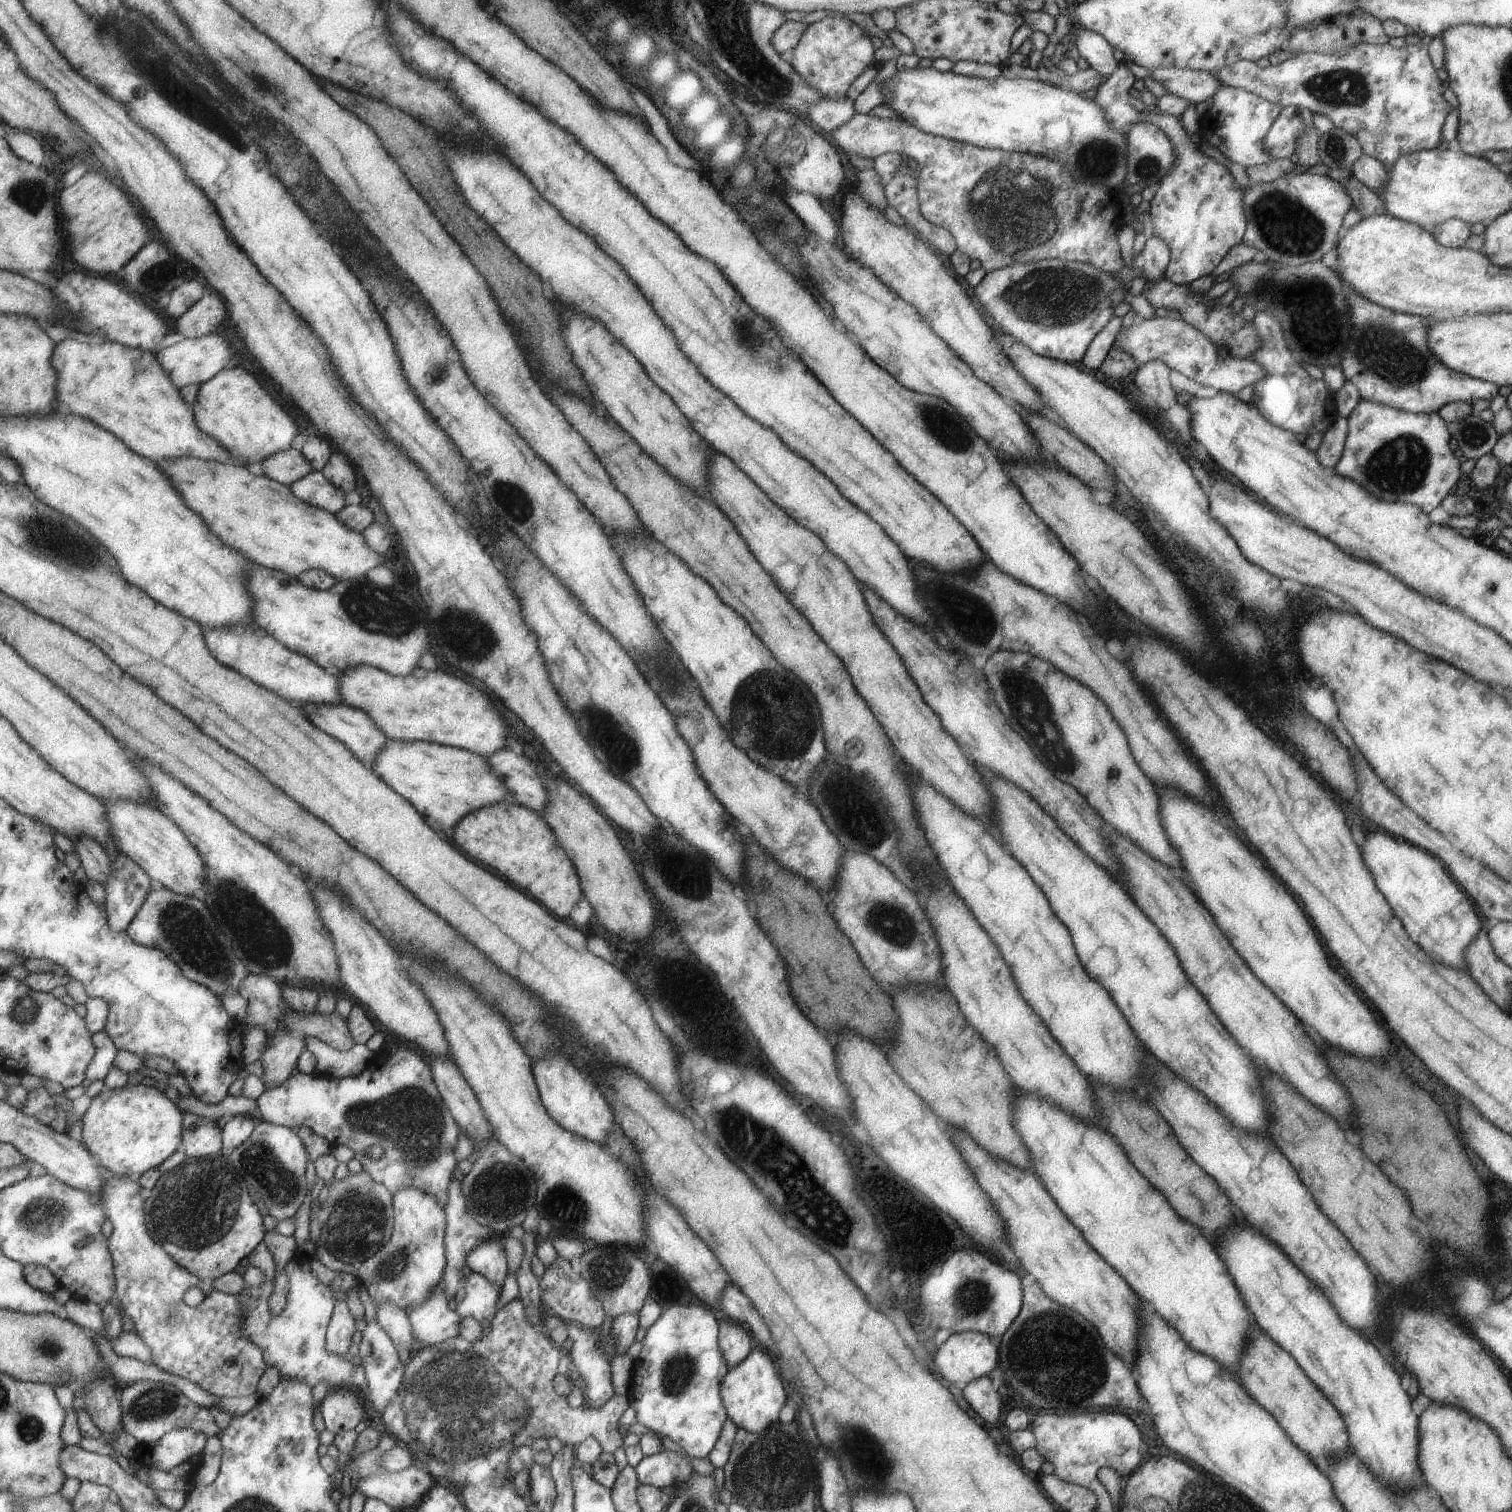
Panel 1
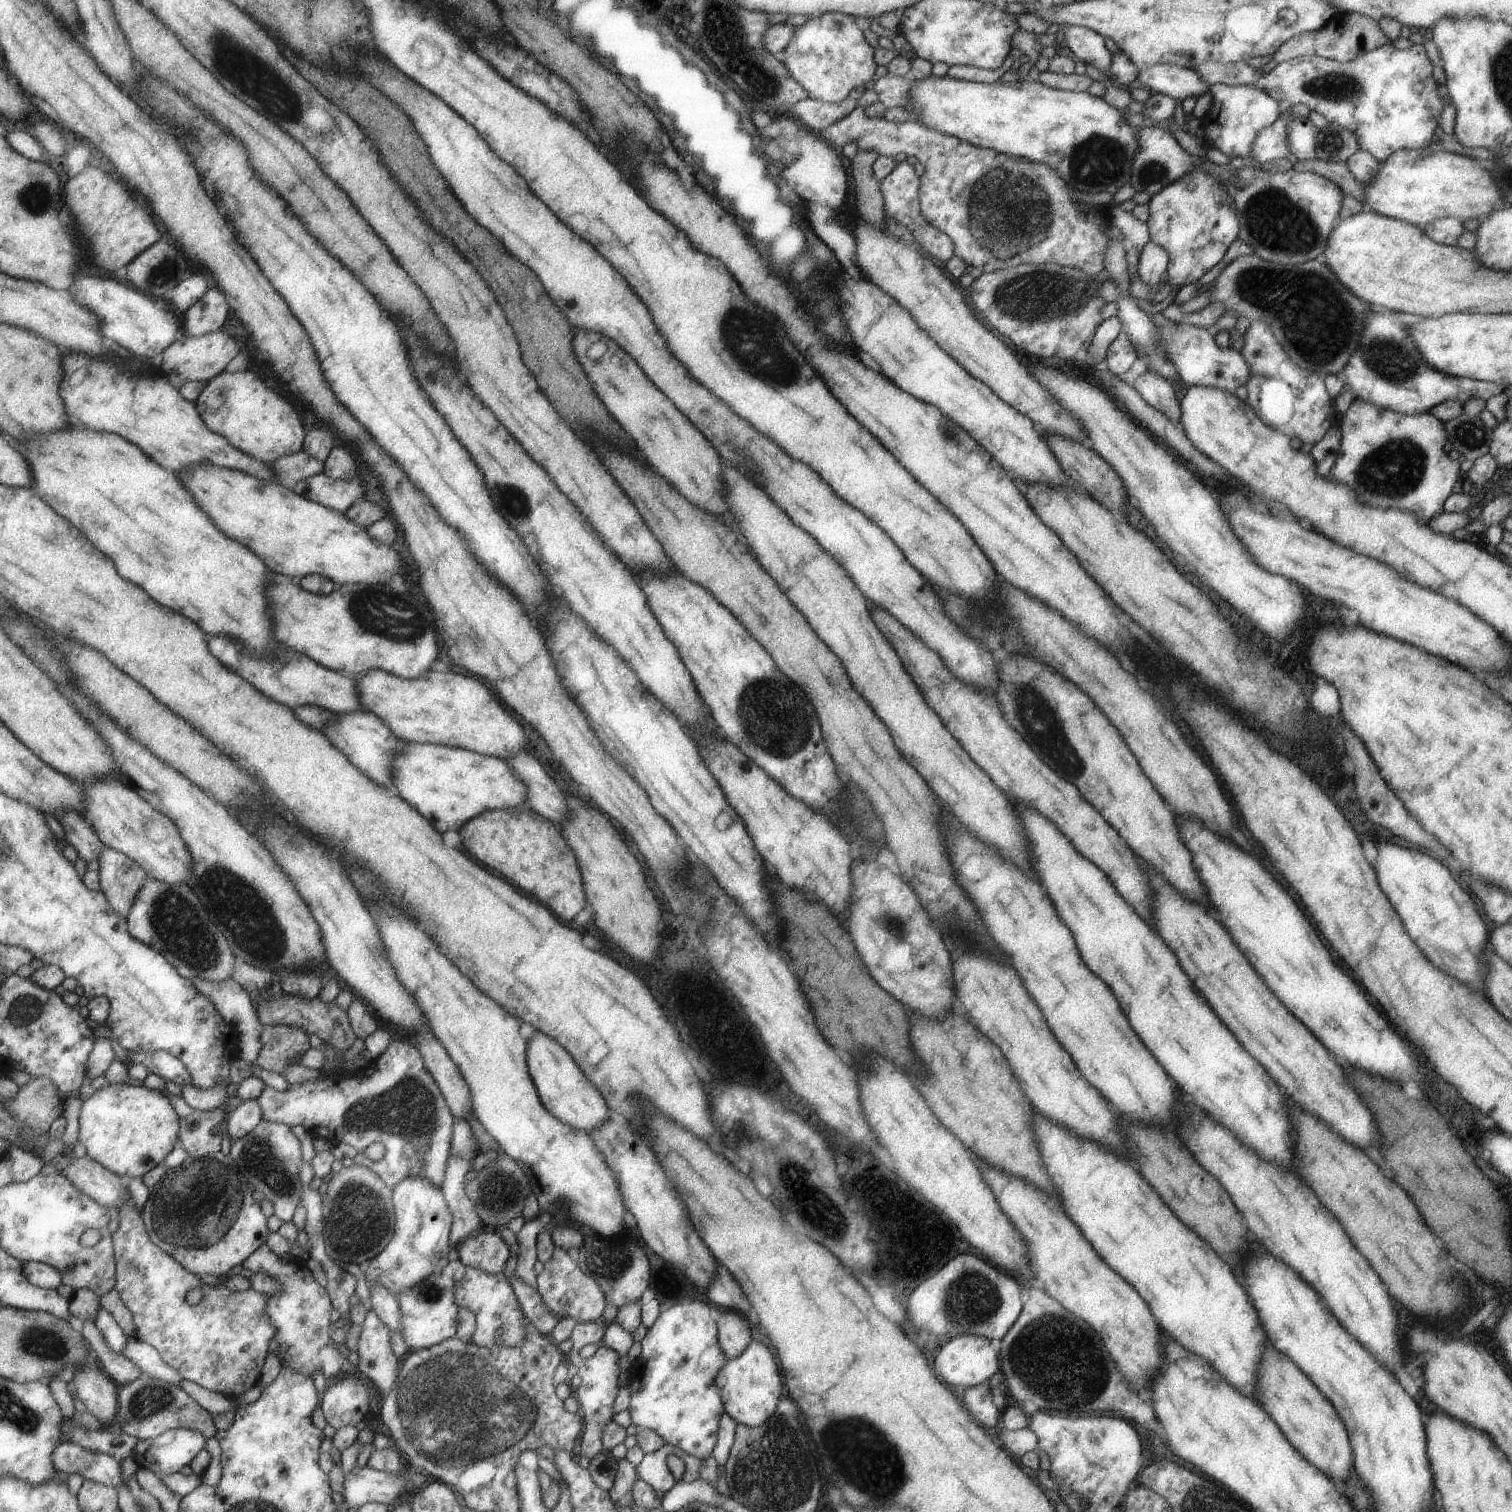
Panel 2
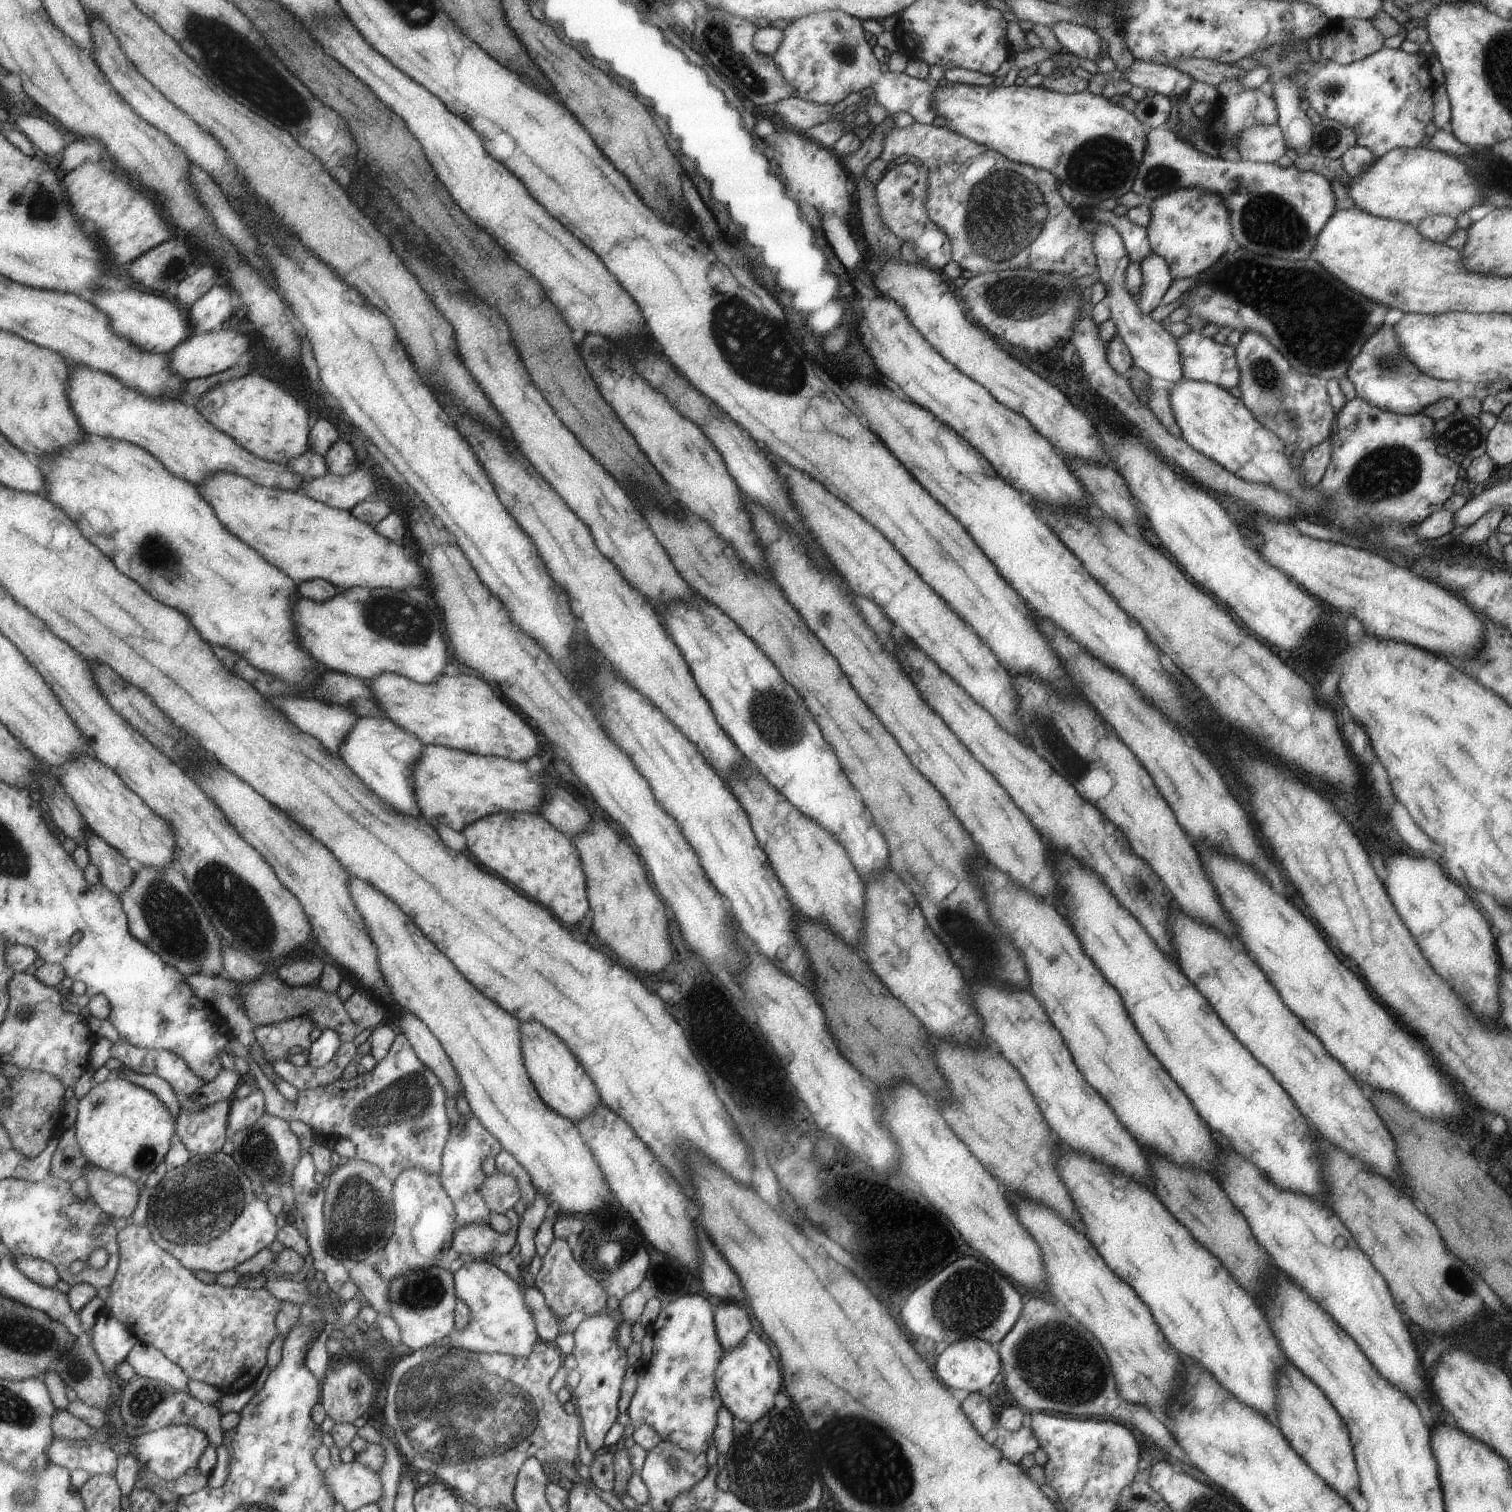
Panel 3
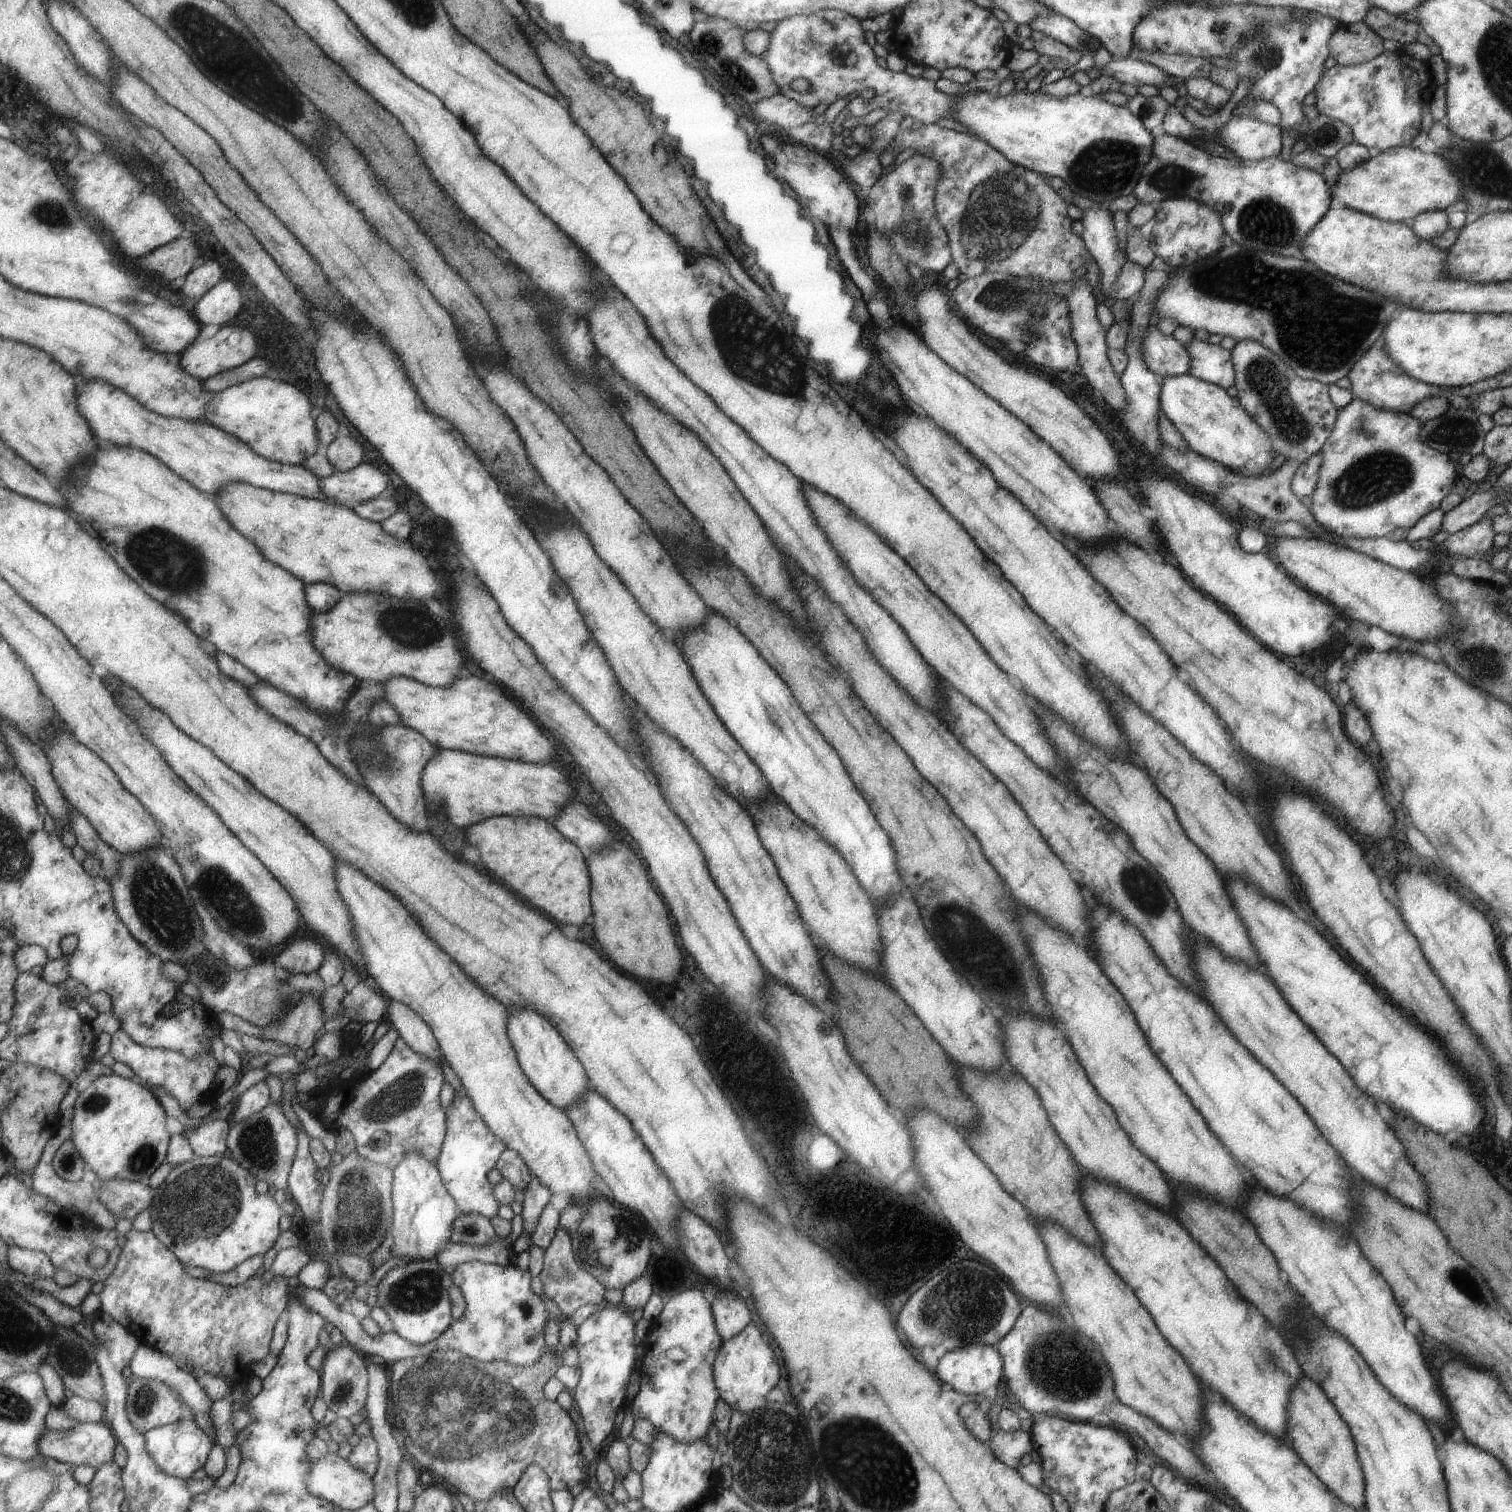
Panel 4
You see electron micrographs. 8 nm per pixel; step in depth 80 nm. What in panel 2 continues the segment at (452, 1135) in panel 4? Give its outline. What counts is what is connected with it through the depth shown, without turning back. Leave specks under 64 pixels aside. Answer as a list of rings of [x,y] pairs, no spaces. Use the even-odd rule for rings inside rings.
[[[448,1156],[444,1182],[440,1186],[449,1212],[452,1213],[452,1226],[448,1236],[452,1247],[484,1228],[474,1204],[464,1191],[465,1183],[474,1174],[470,1169],[471,1160],[458,1160]]]

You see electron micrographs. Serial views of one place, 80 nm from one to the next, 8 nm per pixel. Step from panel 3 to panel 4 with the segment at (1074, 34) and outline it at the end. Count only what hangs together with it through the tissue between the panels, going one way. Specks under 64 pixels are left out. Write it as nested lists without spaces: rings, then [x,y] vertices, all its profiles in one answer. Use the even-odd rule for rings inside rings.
[[[1059,13],[1046,17],[1035,17],[1028,25],[1031,30],[1039,30],[1039,32],[1062,42],[1065,46],[1079,51],[1082,56],[1089,53],[1090,48],[1086,47],[1088,34]]]

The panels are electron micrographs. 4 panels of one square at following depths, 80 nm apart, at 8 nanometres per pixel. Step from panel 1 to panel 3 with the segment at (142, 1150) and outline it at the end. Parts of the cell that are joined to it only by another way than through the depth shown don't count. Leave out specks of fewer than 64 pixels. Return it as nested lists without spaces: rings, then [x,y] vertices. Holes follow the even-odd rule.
[[[121,1067],[125,1078],[106,1080],[104,1083],[92,1085],[90,1091],[78,1102],[77,1136],[82,1151],[89,1163],[105,1170],[123,1175],[136,1183],[147,1183],[149,1175],[157,1170],[172,1147],[177,1137],[178,1122],[176,1118],[182,1110],[177,1100],[176,1090],[157,1075],[142,1075],[137,1071]]]

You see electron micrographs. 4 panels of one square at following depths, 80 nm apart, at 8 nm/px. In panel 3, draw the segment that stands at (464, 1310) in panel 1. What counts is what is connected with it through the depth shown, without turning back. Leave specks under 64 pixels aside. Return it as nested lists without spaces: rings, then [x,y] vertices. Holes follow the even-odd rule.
[[[464,1260],[464,1264],[453,1273],[455,1277],[455,1295],[461,1299],[470,1310],[470,1321],[467,1326],[458,1331],[454,1328],[447,1336],[451,1347],[473,1351],[476,1353],[500,1352],[514,1357],[529,1356],[532,1346],[539,1340],[532,1314],[524,1305],[520,1285],[512,1281],[500,1268],[491,1263]]]

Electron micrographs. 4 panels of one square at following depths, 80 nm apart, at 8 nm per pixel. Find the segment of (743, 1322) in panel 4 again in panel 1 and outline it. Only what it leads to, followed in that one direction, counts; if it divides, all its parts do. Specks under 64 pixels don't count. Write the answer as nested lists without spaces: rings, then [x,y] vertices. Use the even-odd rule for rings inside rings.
[[[718,1316],[718,1347],[727,1368],[737,1366],[751,1352],[749,1332],[741,1325]]]

